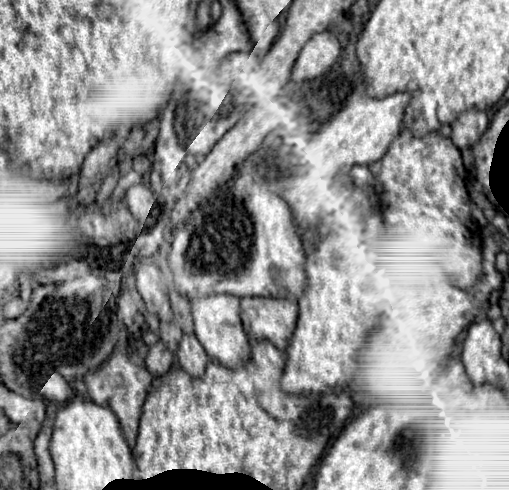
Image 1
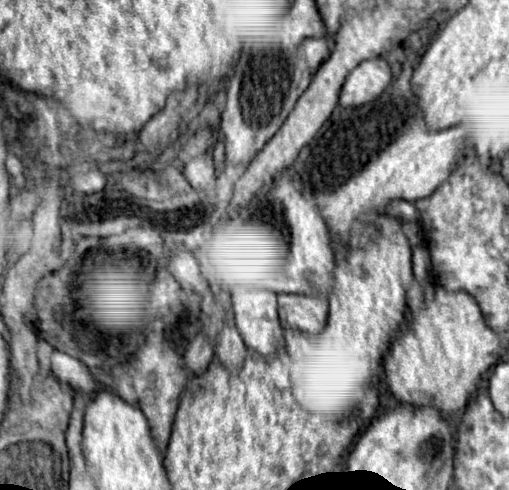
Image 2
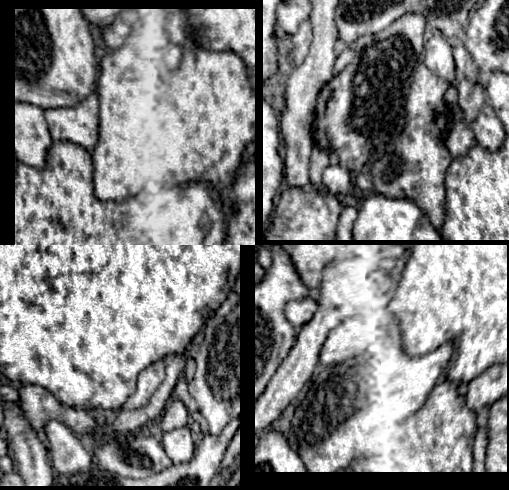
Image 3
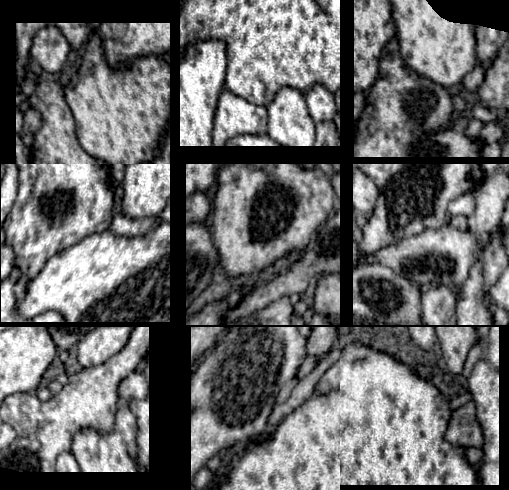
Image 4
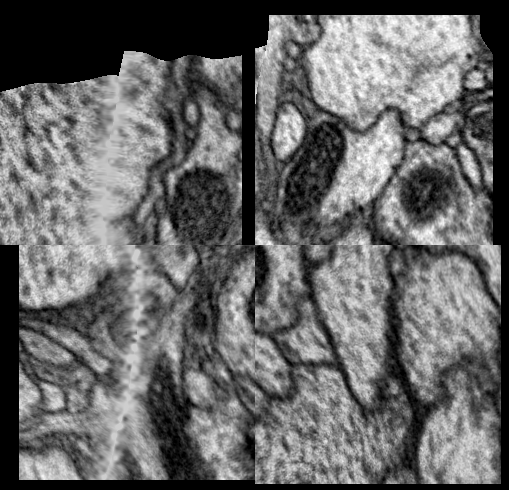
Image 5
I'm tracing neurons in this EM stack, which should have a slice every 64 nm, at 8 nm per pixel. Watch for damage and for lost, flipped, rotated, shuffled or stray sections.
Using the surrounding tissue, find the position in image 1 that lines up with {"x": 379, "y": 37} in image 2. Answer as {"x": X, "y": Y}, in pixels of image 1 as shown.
{"x": 326, "y": 9}

